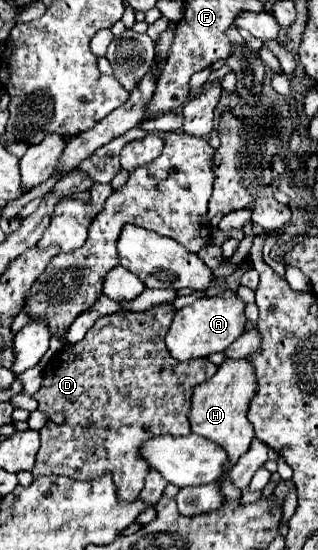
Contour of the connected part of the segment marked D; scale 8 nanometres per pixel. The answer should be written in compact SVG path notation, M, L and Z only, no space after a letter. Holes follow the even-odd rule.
M160 304L156 308L152 306L146 312L114 312L102 316L86 332L84 340L76 344L64 344L64 348L48 362L42 374L42 386L34 394L34 398L40 412L44 412L46 416L62 414L64 422L56 424L48 420L42 426L42 444L32 470L34 476L62 474L74 480L90 480L110 470L114 474L118 496L122 500L136 500L140 496L140 490L144 488L144 478L148 474L148 466L140 454L142 442L148 442L150 438L162 434L188 436L192 432L188 422L192 392L200 382L208 380L216 372L216 366L208 358L200 358L194 362L178 362L176 358L170 358L164 338L166 330L170 330L174 314L176 308L172 304ZM100 374L104 374L102 382L98 382Z

